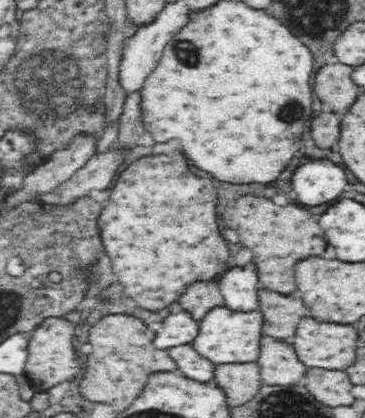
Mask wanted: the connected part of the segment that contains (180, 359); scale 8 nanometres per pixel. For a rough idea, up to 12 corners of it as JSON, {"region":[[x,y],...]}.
{"region":[[193,346],[168,351],[179,370],[201,383],[214,380],[216,365]]}

